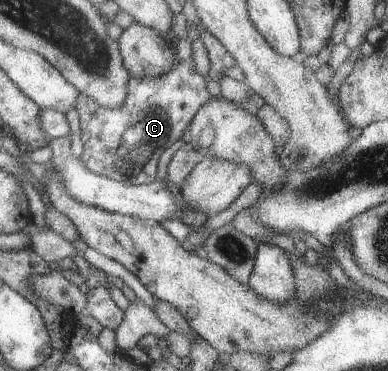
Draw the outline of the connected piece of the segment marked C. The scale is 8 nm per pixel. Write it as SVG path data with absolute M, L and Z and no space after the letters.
M192 58L185 61L177 61L170 69L169 72L166 72L164 75L160 77L129 77L127 83L127 92L125 95L125 100L123 104L120 104L117 108L110 109L105 107L100 107L95 104L94 100L91 100L88 96L85 96L83 93L77 97L76 105L74 106L79 121L80 128L80 139L82 140L82 153L80 154L79 160L87 167L87 170L90 170L92 173L101 175L102 177L126 184L126 185L146 185L155 181L155 174L157 174L157 161L159 160L159 156L161 156L161 152L165 150L165 148L171 146L173 142L179 139L182 132L185 130L185 127L190 123L190 120L193 118L193 115L197 112L197 109L200 106L203 106L206 102L209 102L211 96L205 90L205 81L207 81L195 74L193 70L193 62Z

